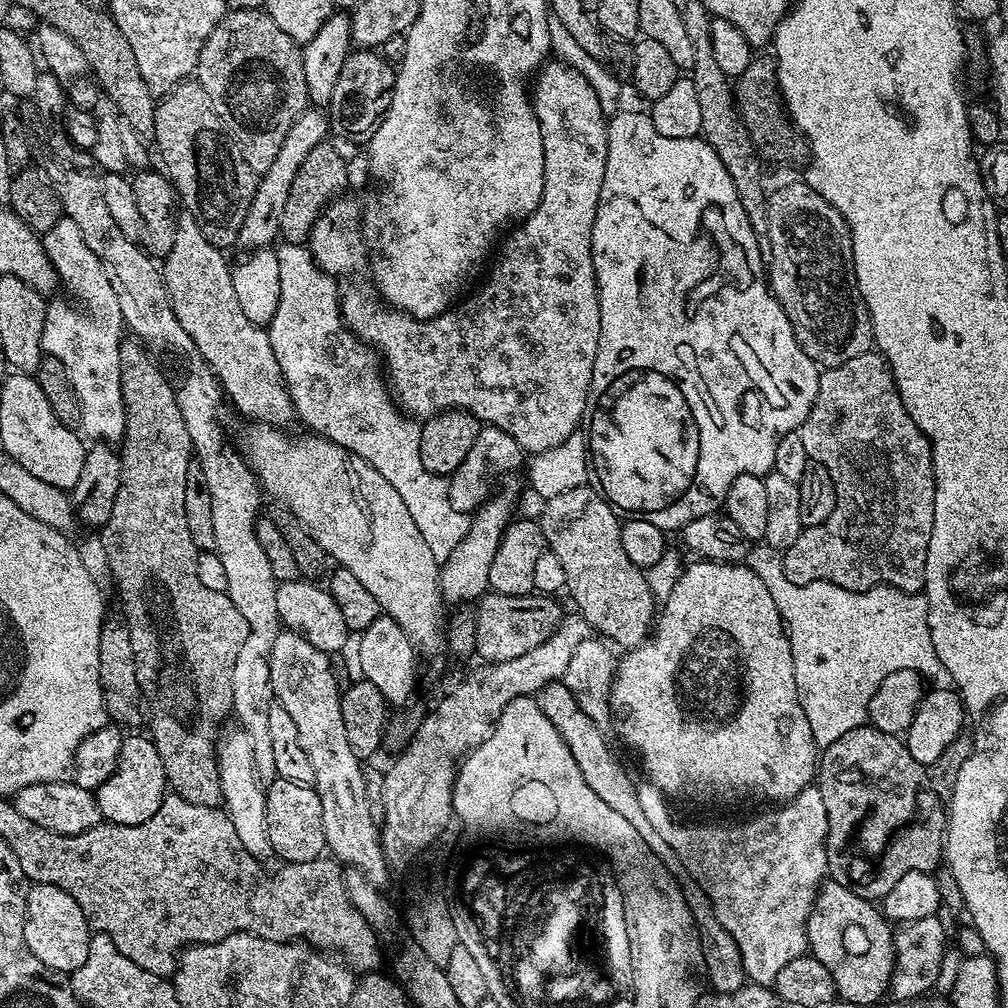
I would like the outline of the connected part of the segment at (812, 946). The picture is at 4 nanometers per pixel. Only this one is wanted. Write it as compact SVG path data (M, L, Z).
M825 882L816 893L816 905L808 919L808 946L811 955L815 956L834 978L834 986L839 999L848 1000L853 1006L872 1004L880 1000L889 991L892 982L892 965L896 958L896 951L892 945L894 928L886 919L883 911L876 908L871 899L859 896L847 884Z

